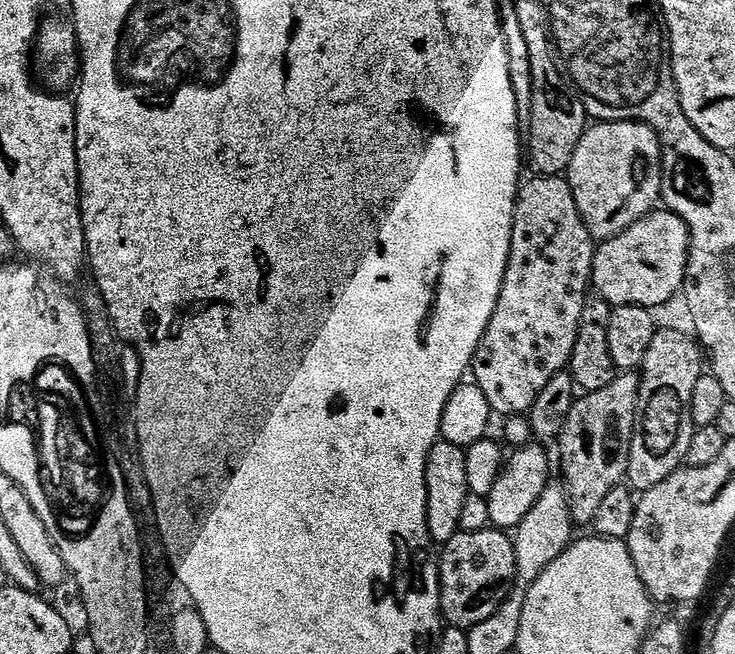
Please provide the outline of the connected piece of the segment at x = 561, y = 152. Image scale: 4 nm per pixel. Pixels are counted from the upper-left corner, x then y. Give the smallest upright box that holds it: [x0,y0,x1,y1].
[528,12,588,178]

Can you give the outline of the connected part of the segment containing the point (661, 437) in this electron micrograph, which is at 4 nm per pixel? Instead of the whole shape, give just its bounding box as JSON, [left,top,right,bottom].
[626,327,706,494]

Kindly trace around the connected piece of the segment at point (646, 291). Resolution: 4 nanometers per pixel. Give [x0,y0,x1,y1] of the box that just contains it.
[591,210,689,310]

